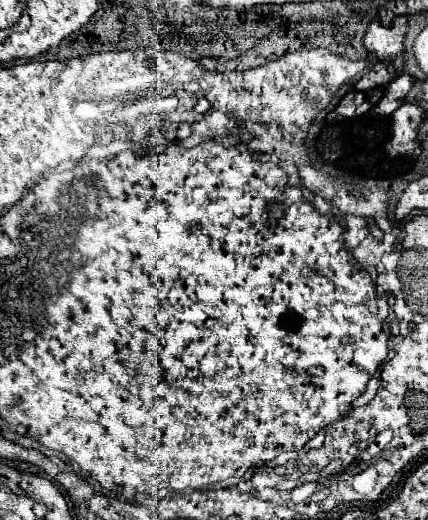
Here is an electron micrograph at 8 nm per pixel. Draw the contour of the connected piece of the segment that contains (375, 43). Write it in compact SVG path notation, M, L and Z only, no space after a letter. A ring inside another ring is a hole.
M376 18L368 24L364 34L364 48L366 52L374 54L380 62L396 60L402 56L402 40L406 34L406 18L394 18L388 26L382 26L382 22Z

